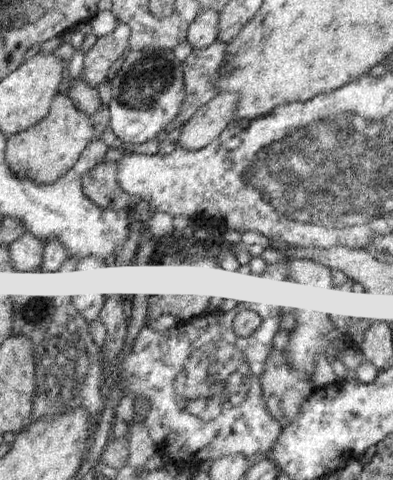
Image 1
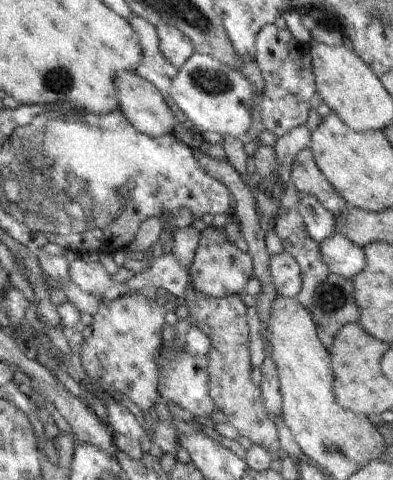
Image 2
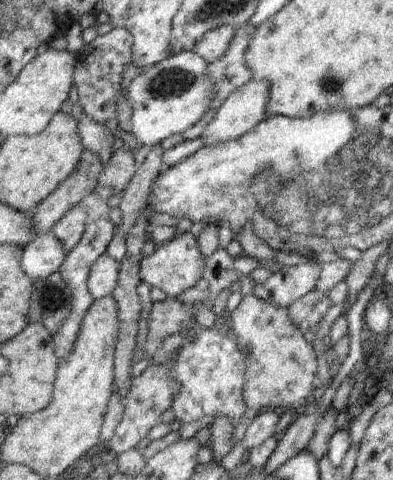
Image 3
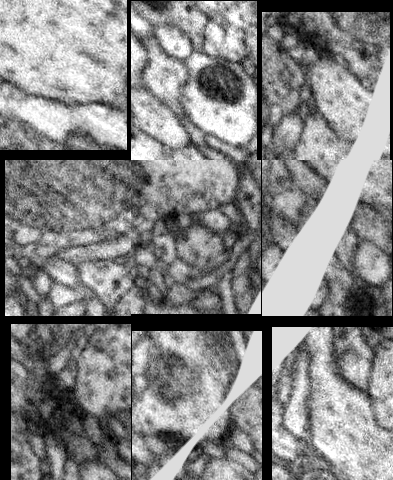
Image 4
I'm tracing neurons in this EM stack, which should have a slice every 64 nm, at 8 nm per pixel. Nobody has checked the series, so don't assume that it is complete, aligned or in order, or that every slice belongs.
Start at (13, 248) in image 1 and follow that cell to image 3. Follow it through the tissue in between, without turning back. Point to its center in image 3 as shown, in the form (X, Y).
(43, 258)

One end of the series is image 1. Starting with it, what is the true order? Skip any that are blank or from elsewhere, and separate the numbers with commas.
1, 4, 3, 2

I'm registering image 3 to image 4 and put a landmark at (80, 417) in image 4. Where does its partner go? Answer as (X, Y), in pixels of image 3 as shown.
(314, 418)

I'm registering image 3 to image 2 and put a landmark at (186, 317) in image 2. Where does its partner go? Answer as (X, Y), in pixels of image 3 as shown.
(206, 317)

